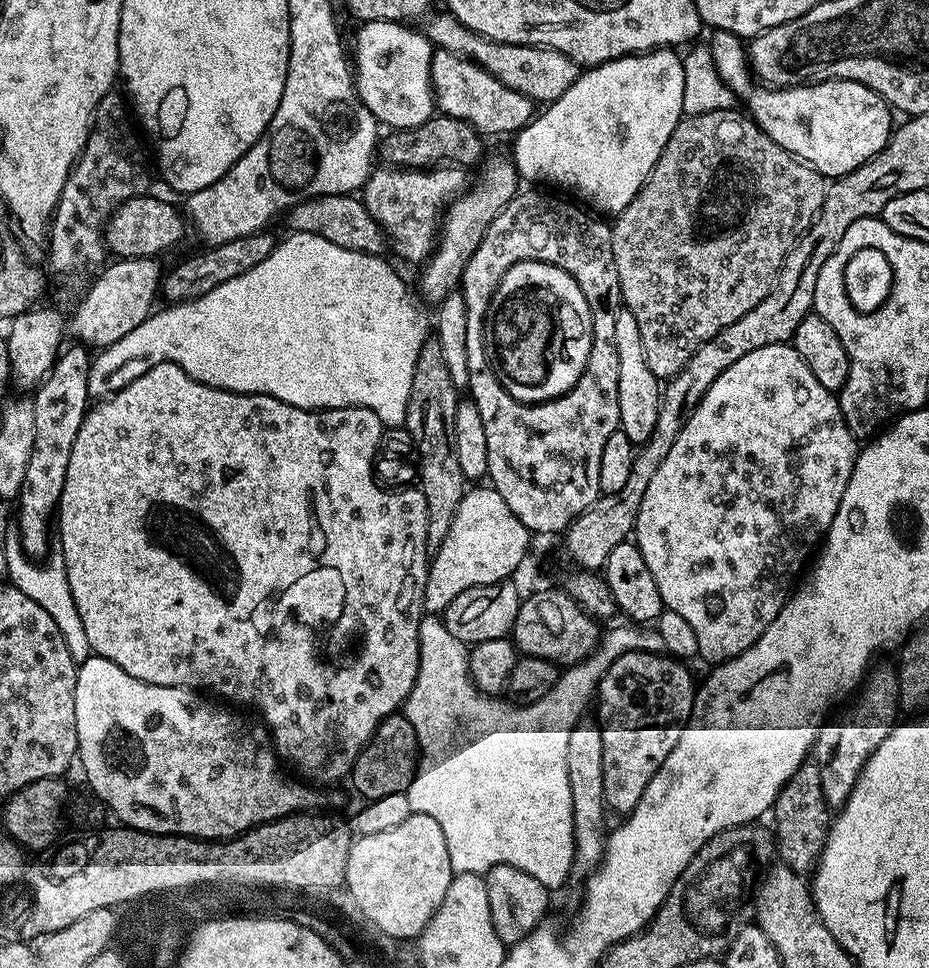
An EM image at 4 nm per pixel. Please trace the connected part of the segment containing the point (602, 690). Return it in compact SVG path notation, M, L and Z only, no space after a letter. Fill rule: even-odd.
M631 652L622 654L606 670L596 689L594 697L595 719L600 725L602 734L602 786L604 802L609 809L619 814L627 814L638 806L642 790L650 786L650 778L658 774L662 762L666 762L670 750L678 743L685 724L689 723L692 714L692 703L696 701L697 681L692 681L692 672L687 663L681 662L667 654L658 652Z

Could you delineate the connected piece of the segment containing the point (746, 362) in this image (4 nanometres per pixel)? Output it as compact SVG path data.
M791 343L750 350L746 358L738 358L734 366L718 374L710 390L706 390L698 406L688 415L678 438L674 438L670 454L666 454L662 466L658 466L654 478L650 478L650 486L646 486L646 494L642 494L642 506L638 506L634 529L634 543L638 546L642 558L646 558L646 566L650 566L654 582L658 582L658 594L662 594L665 609L680 615L694 629L694 635L698 638L699 659L709 660L709 665L712 666L732 660L750 646L754 646L754 642L762 638L766 626L770 626L770 622L778 618L782 606L788 601L797 583L796 575L799 574L804 559L813 555L814 549L827 536L828 527L834 522L834 514L838 514L838 506L842 502L842 494L846 494L846 486L850 482L857 455L858 440L842 418L839 399L833 392L826 390L826 386L822 386L822 382L818 382L814 374L810 374L810 366L802 362Z

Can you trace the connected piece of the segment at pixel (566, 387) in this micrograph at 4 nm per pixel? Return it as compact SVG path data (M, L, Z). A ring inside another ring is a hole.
M523 260L506 274L488 303L488 319L484 321L484 349L490 366L502 386L524 404L540 404L566 394L582 378L592 345L592 311L574 278L553 264Z

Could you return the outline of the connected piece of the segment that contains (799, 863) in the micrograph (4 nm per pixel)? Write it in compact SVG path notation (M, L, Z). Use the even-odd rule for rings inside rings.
M806 762L793 774L790 782L784 784L770 809L771 816L776 823L774 839L779 863L801 874L811 873L824 851L830 827L830 809L822 794L822 774L814 762Z

